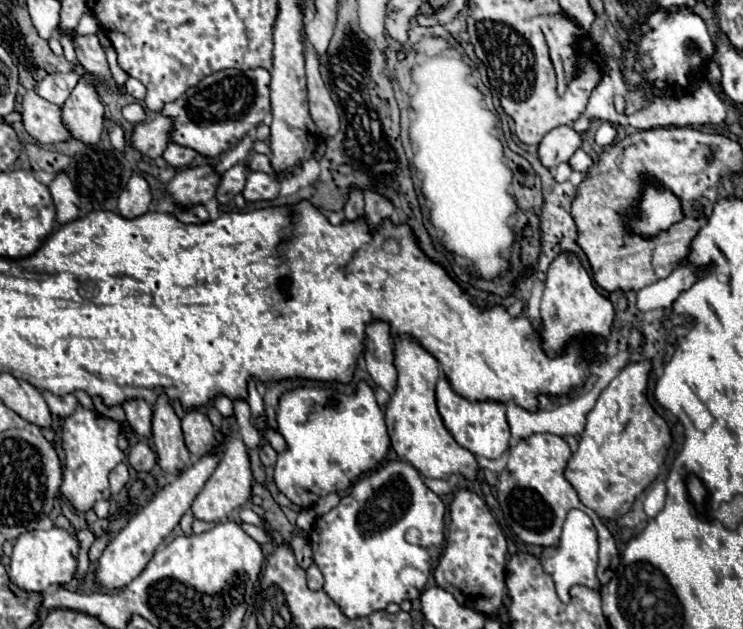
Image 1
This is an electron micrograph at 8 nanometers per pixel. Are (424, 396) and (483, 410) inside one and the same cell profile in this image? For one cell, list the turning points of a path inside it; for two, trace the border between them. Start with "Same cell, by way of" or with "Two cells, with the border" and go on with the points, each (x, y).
Two cells, with the border (442, 373), (435, 388), (438, 413), (442, 417), (442, 421), (450, 435), (464, 449), (468, 449), (475, 456)

